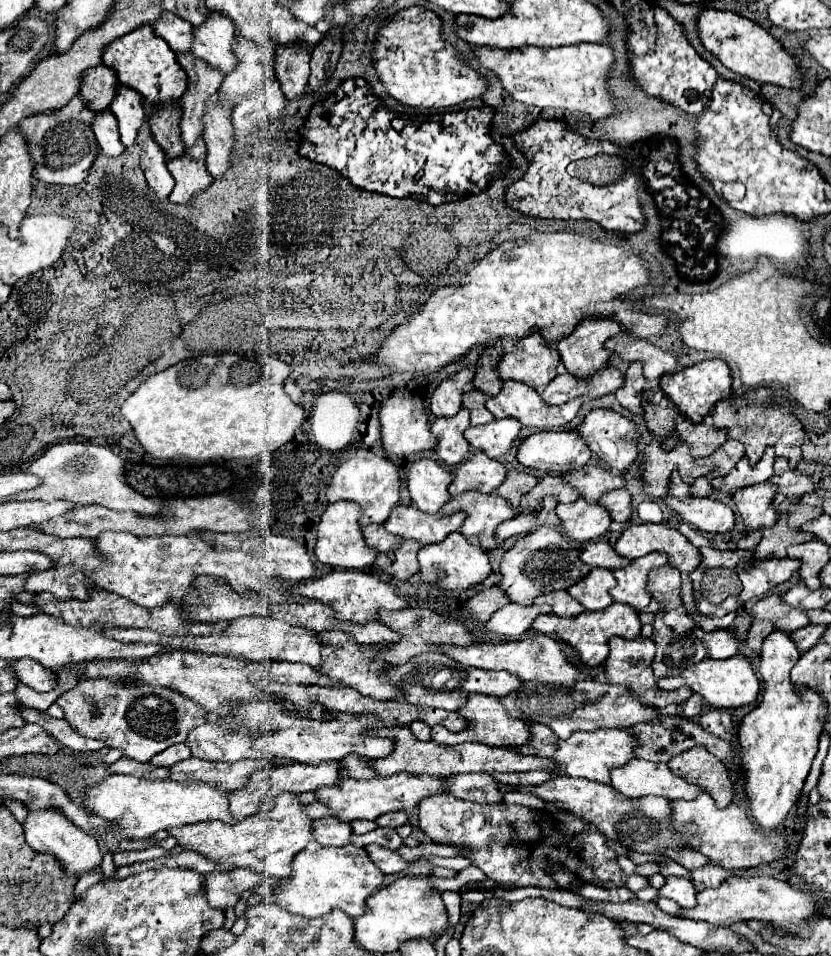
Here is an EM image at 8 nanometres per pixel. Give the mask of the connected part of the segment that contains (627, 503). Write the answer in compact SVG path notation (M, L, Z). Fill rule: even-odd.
M615 489L611 493L605 493L599 503L605 505L607 509L611 509L611 517L613 521L627 521L633 513L633 505L631 505L631 493L627 489Z

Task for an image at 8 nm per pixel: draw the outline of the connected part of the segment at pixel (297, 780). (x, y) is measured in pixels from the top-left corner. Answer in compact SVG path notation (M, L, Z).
M329 761L329 763L321 763L319 767L315 765L305 765L305 763L287 763L287 765L281 765L281 767L263 767L259 771L255 771L249 779L249 783L239 789L239 791L233 791L229 795L229 801L231 801L231 815L235 819L245 819L249 815L253 815L257 811L257 803L261 801L275 801L275 797L283 791L291 791L291 793L305 793L305 791L315 791L323 785L337 785L339 783L339 777L341 777L341 763L337 761Z

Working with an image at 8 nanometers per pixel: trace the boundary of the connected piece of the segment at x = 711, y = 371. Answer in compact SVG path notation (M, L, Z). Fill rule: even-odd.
M711 359L711 361L701 361L697 365L685 367L677 373L663 375L661 389L683 415L687 415L693 423L701 423L711 413L717 401L731 397L731 383L733 383L733 377L731 377L731 367L727 365L727 361Z

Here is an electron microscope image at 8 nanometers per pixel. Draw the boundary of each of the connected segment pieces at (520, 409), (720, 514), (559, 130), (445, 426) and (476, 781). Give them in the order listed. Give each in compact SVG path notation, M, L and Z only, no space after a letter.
M505 381L503 383L503 389L499 395L491 397L487 401L487 409L497 417L497 419L503 419L503 417L513 417L517 419L521 425L527 425L527 427L537 427L541 431L551 431L551 429L557 429L557 427L563 427L565 423L569 423L581 409L583 401L567 401L567 405L547 405L541 395L531 389L527 383L523 381Z
M671 473L671 489L665 503L699 531L727 533L735 527L735 513L727 503L711 497L693 497L679 473Z
M537 121L523 133L515 135L515 145L527 155L531 161L523 179L515 181L507 191L507 203L513 209L529 213L533 217L549 217L549 219L591 219L601 223L609 231L621 233L639 233L645 229L645 215L641 209L639 193L643 191L643 183L639 175L631 171L619 183L595 187L577 177L571 177L565 169L571 161L593 157L597 153L621 155L621 145L615 145L607 139L589 139L573 131L565 121Z
M461 407L461 411L453 417L437 417L431 425L431 433L437 437L439 459L447 465L457 465L469 451L467 439L463 431L469 427L469 411Z
M469 773L469 775L453 775L447 779L445 793L473 801L479 805L493 805L503 801L503 793L499 793L499 781L493 781L487 773Z

